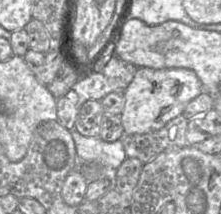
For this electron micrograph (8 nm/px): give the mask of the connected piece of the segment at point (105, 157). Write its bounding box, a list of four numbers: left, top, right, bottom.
[73,128,127,173]

